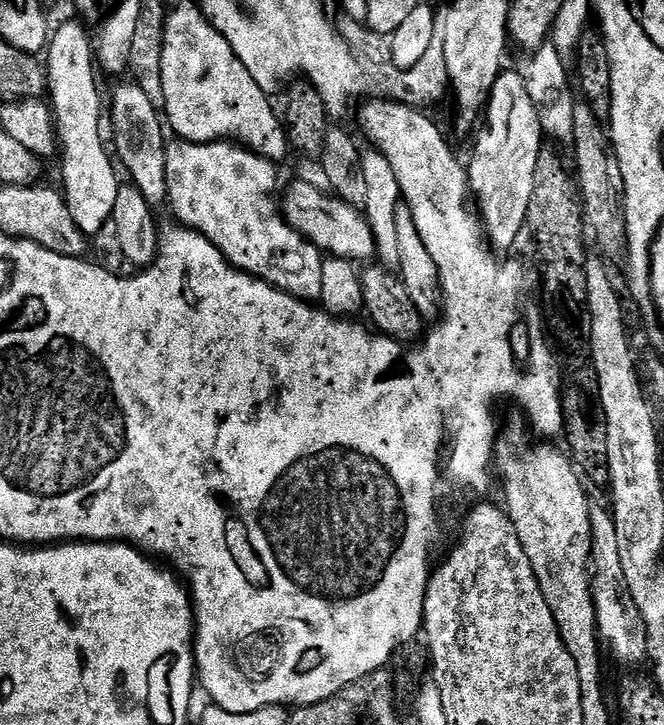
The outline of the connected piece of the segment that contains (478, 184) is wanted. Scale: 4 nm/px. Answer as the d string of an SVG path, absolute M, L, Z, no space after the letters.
M501 71L488 95L484 112L486 130L479 136L466 168L469 191L474 195L481 225L489 245L495 251L508 251L523 233L526 213L530 206L531 191L534 190L534 169L537 165L538 154L544 147L544 135L541 130L541 120L537 108L526 90L523 75L518 71Z

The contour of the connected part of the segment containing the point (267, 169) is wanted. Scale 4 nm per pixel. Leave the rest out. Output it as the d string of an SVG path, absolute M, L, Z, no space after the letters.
M179 138L173 139L165 147L166 154L166 182L164 187L166 189L166 200L170 205L172 203L172 212L177 221L185 228L192 228L195 232L200 232L205 236L213 246L216 247L222 255L228 260L228 263L234 268L239 268L241 272L246 272L250 276L256 277L258 280L264 280L267 284L272 284L278 290L289 292L291 296L296 296L297 299L305 302L319 301L322 294L322 266L324 260L319 248L313 246L308 240L305 240L300 233L294 231L288 225L288 221L284 219L281 209L278 207L278 200L272 195L276 192L276 183L279 182L280 176L276 173L277 165L273 161L268 160L265 156L259 156L256 152L251 152L250 149L245 148L235 142L217 142L214 144L191 144L189 140L182 140Z

